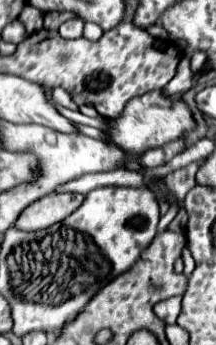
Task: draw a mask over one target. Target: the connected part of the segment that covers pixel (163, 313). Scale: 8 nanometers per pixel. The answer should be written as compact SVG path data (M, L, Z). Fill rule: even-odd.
M171 297L171 299L165 299L165 301L159 301L155 305L155 315L165 321L165 323L175 323L177 315L181 313L181 297Z

